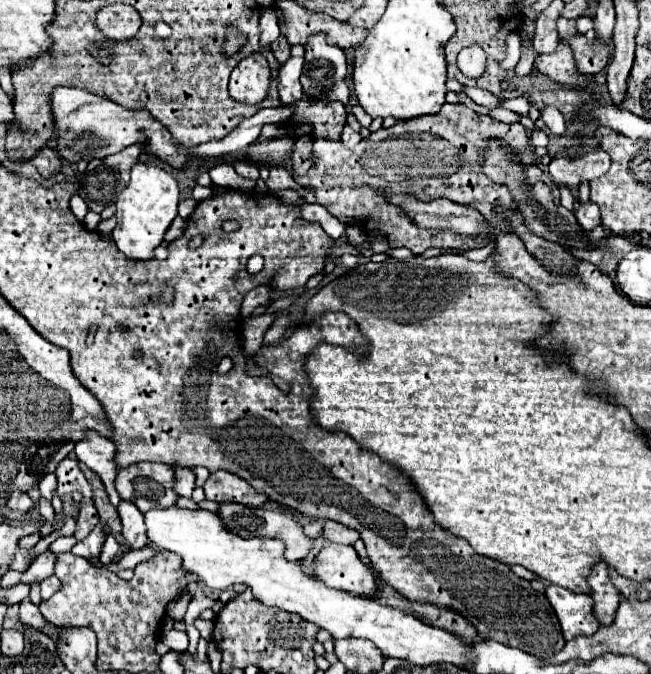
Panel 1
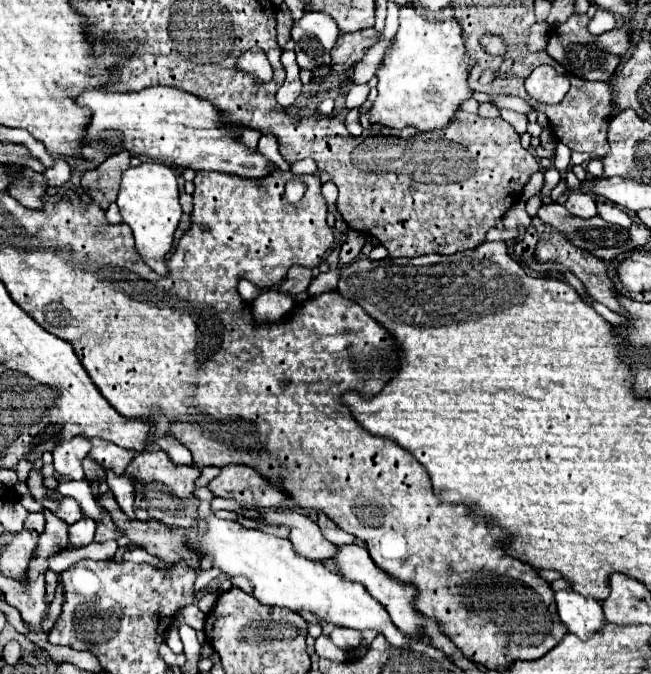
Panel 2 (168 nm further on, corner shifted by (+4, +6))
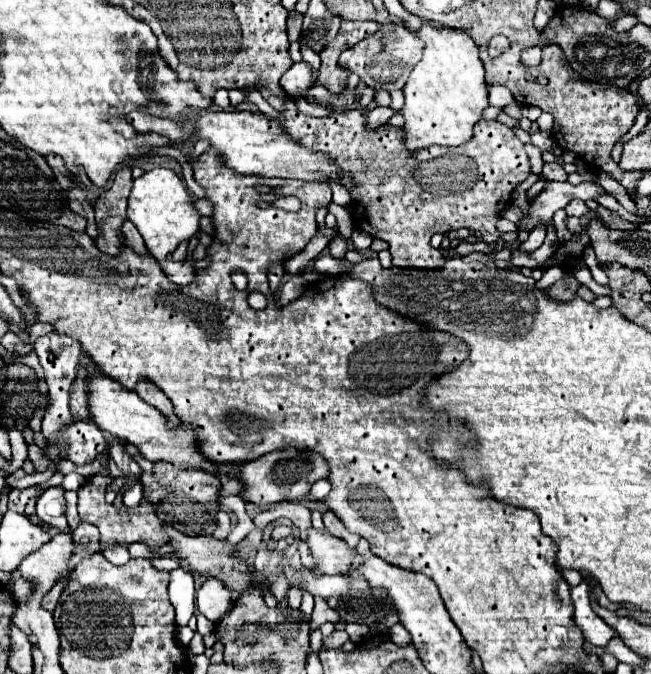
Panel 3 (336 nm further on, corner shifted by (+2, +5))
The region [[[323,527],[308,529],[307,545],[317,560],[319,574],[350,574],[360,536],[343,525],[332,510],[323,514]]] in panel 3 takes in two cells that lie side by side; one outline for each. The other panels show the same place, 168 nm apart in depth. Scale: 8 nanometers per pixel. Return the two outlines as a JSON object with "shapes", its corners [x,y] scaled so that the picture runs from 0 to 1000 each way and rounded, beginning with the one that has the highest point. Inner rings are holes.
{"shapes":[[[[502,757],[496,763],[496,783],[502,785],[508,794],[515,794],[521,800],[527,800],[539,815],[545,815],[553,803],[553,795],[539,789],[527,779],[522,769],[510,757]]],[[[479,782],[473,785],[472,809],[487,831],[487,850],[528,855],[538,852],[541,829],[547,826],[547,820],[527,800],[508,794],[496,782]]]]}

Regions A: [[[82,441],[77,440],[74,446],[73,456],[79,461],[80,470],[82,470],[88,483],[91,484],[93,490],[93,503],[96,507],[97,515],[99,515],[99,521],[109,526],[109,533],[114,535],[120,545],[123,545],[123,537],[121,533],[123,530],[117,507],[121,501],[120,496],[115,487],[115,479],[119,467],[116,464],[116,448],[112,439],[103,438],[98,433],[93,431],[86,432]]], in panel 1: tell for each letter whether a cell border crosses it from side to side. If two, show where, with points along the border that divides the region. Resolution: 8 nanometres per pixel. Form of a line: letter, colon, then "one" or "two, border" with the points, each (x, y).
A: two, border (79, 463), (84, 463), (97, 475), (104, 486), (109, 501), (116, 507)

